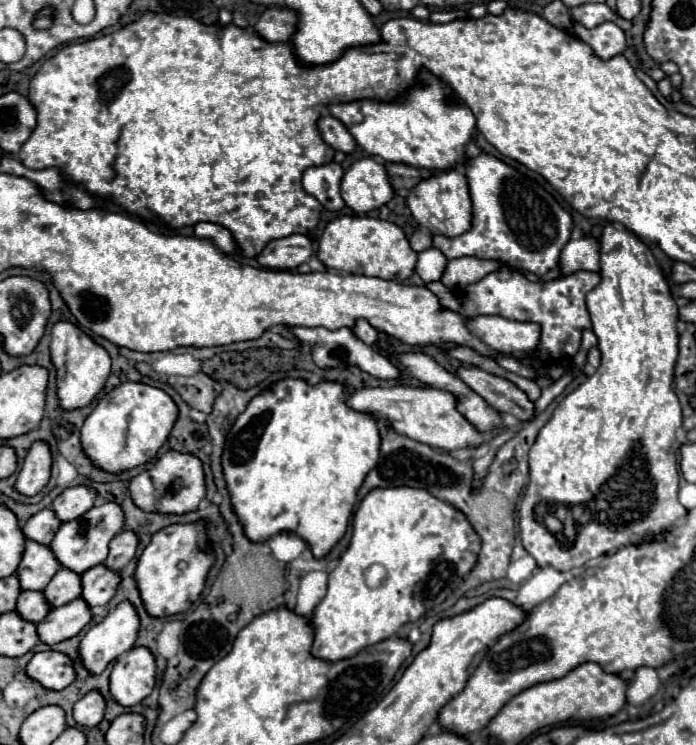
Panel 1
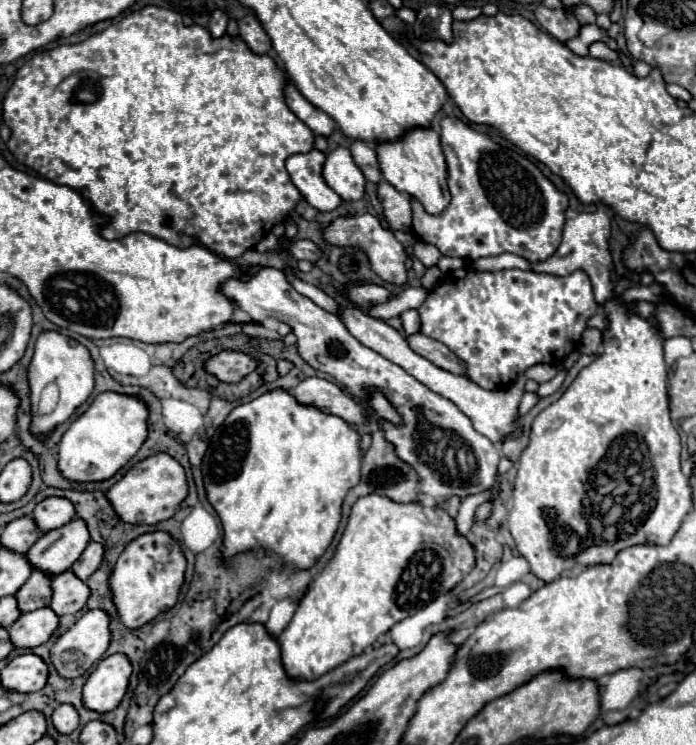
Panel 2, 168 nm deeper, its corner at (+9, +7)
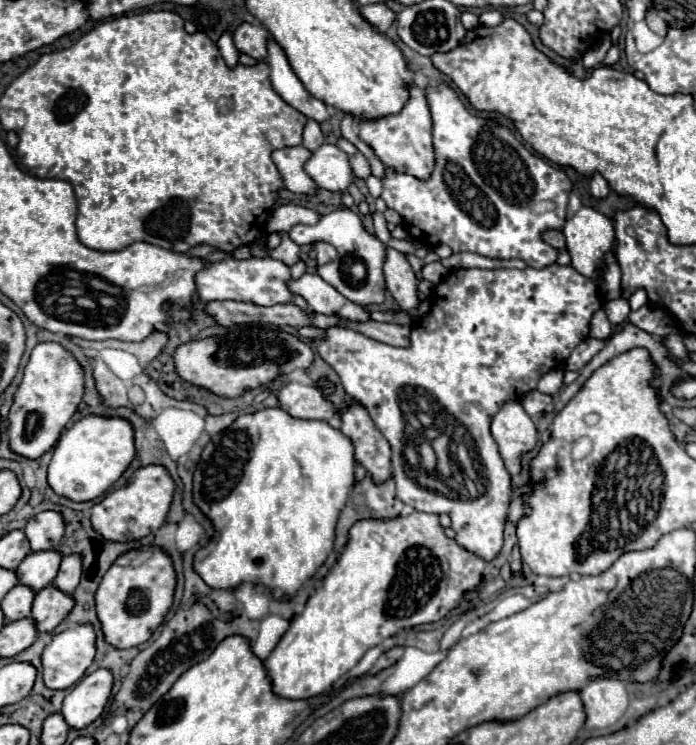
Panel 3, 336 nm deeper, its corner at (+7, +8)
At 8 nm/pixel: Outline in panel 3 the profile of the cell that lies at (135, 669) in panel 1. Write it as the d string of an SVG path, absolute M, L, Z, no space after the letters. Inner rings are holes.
M98 668L82 678L64 698L62 716L70 728L84 728L102 716L114 686L114 674L108 668Z

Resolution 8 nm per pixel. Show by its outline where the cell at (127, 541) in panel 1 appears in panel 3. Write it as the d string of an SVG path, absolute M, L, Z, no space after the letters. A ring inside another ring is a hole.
M64 556L62 558L62 564L60 564L60 572L58 576L54 578L54 586L64 590L66 594L72 594L74 588L78 586L78 580L82 576L82 556Z

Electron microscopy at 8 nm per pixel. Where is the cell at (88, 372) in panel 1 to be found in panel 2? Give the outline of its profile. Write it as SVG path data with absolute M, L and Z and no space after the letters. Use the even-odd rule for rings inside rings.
M44 331L36 341L34 357L28 367L28 387L30 387L30 411L32 411L30 433L36 435L38 439L46 439L60 423L64 423L72 417L72 413L90 397L90 393L94 389L94 365L92 365L88 349L58 331ZM48 383L54 383L58 387L60 401L50 415L38 417L38 413L36 413L38 399L40 399L42 389Z

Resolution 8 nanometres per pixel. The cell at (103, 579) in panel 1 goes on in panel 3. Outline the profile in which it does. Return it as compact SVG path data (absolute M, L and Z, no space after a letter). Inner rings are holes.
M52 584L36 592L32 618L38 622L38 632L52 632L74 608L74 598L66 592L58 592Z

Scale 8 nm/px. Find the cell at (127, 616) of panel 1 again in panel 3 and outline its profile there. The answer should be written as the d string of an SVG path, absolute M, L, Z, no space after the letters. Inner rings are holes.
M92 624L64 630L44 648L42 670L48 688L64 690L76 684L96 656L96 632Z

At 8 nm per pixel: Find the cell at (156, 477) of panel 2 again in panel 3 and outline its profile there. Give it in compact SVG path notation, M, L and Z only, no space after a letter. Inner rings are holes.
M148 464L138 468L130 482L110 492L102 502L92 508L92 526L106 540L138 540L158 530L168 516L176 484L166 468L160 464Z

